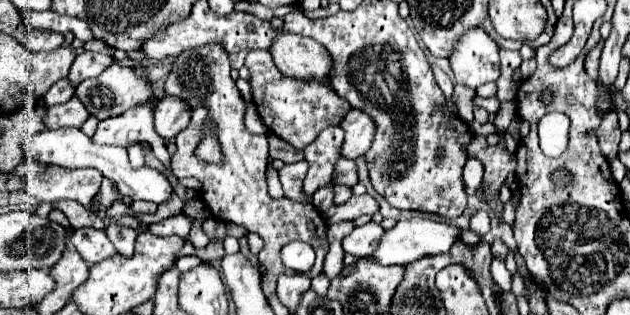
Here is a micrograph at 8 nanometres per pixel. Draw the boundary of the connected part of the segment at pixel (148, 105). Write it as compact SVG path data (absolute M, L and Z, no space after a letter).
M150 96L144 102L144 106L134 106L134 110L126 110L126 114L102 120L92 140L96 144L124 146L124 148L132 144L150 144L156 158L164 166L168 166L170 154L162 138L154 130L154 104L156 104L156 98Z

